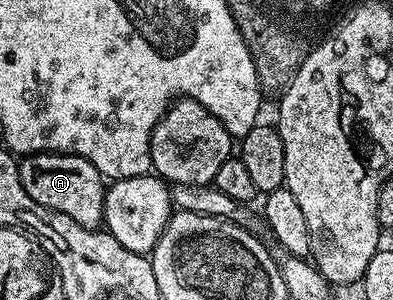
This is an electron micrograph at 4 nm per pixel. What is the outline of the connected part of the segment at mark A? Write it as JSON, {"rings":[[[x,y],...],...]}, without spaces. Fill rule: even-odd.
{"rings":[[[33,153],[19,161],[19,178],[21,187],[29,195],[29,199],[37,199],[41,207],[49,207],[53,211],[61,211],[61,215],[69,215],[73,223],[81,223],[86,229],[99,229],[103,225],[103,204],[107,194],[107,185],[103,174],[93,167],[93,163],[84,157],[75,157],[71,153]]]}

